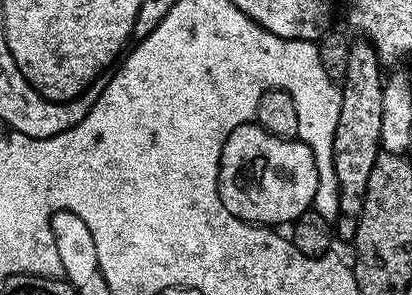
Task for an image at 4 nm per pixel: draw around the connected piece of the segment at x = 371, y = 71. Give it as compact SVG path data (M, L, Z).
M356 40L349 51L349 71L341 83L341 115L337 115L337 131L333 135L333 171L339 192L339 215L333 229L347 243L354 242L365 203L365 187L369 187L369 171L373 171L373 163L381 152L381 95L385 82L382 71L379 56L371 42Z

